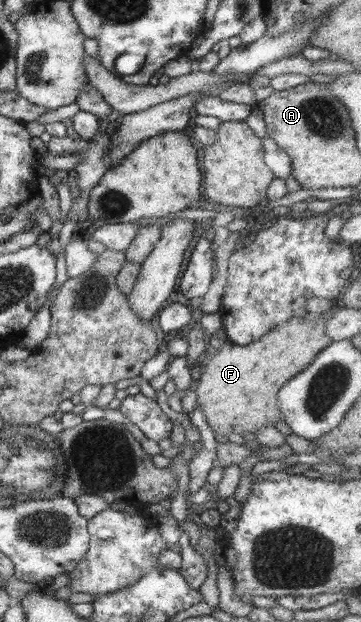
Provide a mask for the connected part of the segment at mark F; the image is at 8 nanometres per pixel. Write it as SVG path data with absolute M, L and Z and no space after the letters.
M335 309L325 313L312 313L307 311L303 317L293 317L271 329L263 337L253 341L251 344L239 346L229 340L217 351L210 351L205 360L201 363L196 377L199 381L195 393L197 393L197 406L206 416L206 421L214 432L225 437L231 432L242 434L243 431L256 432L267 426L275 426L282 418L279 408L277 394L284 384L303 372L315 356L331 344L331 337L325 332L330 313Z

